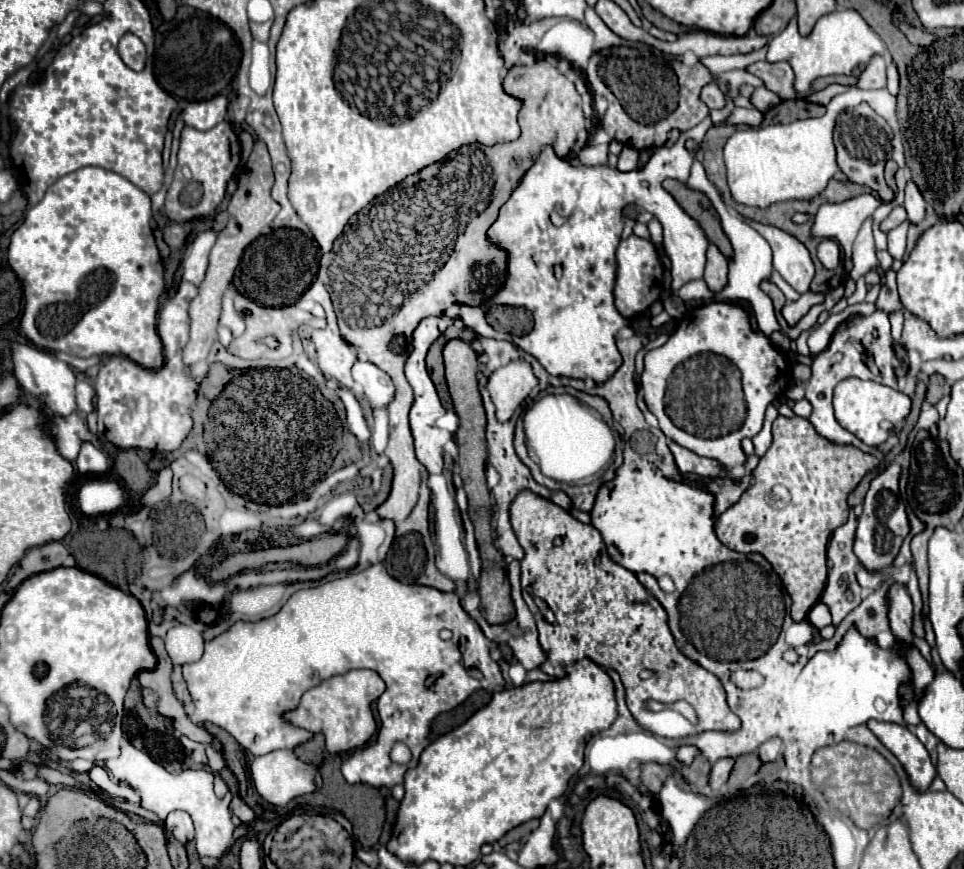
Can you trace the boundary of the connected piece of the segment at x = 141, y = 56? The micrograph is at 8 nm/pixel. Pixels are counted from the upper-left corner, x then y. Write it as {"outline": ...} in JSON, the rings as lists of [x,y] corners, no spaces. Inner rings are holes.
{"outline":[[[123,36],[118,43],[117,51],[131,70],[141,72],[145,68],[147,54],[145,54],[143,42],[137,36]]]}

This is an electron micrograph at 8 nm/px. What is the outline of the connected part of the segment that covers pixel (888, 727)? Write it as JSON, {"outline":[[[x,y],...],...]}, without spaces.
{"outline":[[[869,720],[867,728],[881,740],[881,744],[885,748],[889,748],[895,758],[903,764],[907,778],[911,782],[911,786],[917,792],[925,792],[933,778],[937,776],[935,766],[929,760],[929,752],[925,750],[925,746],[919,742],[919,738],[915,734],[911,734],[907,730],[907,726],[899,726],[893,722],[877,722],[877,720]]]}

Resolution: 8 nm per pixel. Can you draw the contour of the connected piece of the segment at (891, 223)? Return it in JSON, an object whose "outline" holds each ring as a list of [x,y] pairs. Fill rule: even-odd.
{"outline":[[[897,206],[897,208],[893,208],[893,212],[881,222],[881,230],[883,232],[889,232],[889,230],[893,230],[893,228],[897,228],[901,222],[905,222],[907,220],[907,212],[905,212],[905,208],[903,206]]]}

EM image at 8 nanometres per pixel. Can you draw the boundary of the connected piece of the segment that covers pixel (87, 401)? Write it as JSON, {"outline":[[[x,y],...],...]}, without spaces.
{"outline":[[[83,380],[83,382],[77,382],[77,408],[85,414],[89,414],[93,410],[93,404],[91,404],[91,398],[93,398],[95,390],[93,390],[93,384],[89,380]]]}

